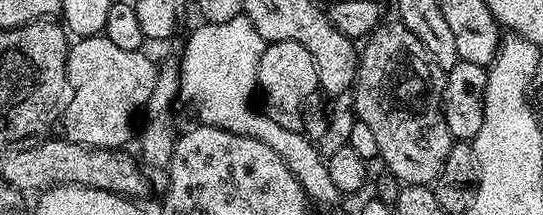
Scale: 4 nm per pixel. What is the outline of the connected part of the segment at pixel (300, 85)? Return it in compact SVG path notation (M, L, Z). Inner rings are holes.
M300 42L267 43L258 67L257 95L260 107L284 130L302 132L302 107L308 94L319 91L316 62Z

